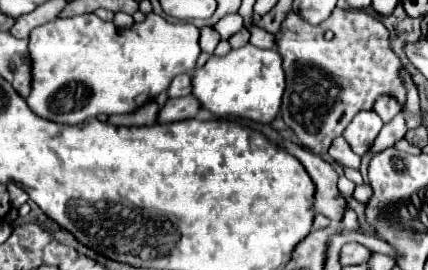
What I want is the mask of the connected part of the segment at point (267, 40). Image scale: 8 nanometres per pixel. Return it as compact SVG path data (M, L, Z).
M251 27L251 39L249 39L249 43L265 49L265 47L273 47L273 41L275 41L275 37L271 33L261 31L259 27Z

